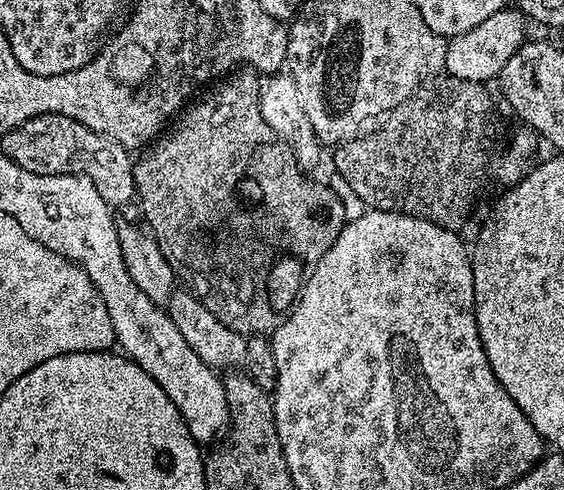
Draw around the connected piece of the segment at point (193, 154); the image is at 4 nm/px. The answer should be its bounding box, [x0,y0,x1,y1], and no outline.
[133,67,345,335]

